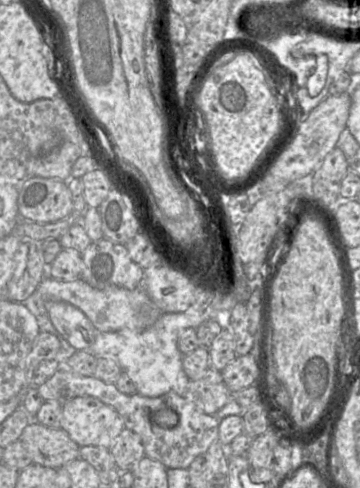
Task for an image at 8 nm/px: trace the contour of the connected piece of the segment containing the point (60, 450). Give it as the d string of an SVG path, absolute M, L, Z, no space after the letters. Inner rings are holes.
M35 420L24 429L20 440L33 463L59 469L80 457L80 446L61 428L48 428Z

